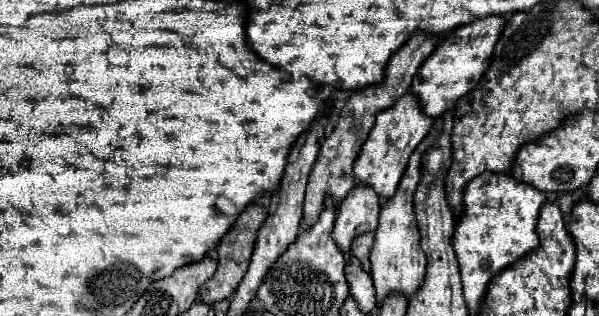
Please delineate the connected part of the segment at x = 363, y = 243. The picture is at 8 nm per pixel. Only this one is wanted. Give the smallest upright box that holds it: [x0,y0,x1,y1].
[352,233,374,273]

